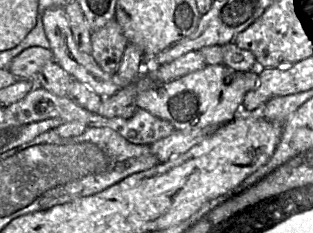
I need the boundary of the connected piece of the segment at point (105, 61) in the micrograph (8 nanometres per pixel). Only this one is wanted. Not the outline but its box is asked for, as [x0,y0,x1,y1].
[91,19,128,74]

